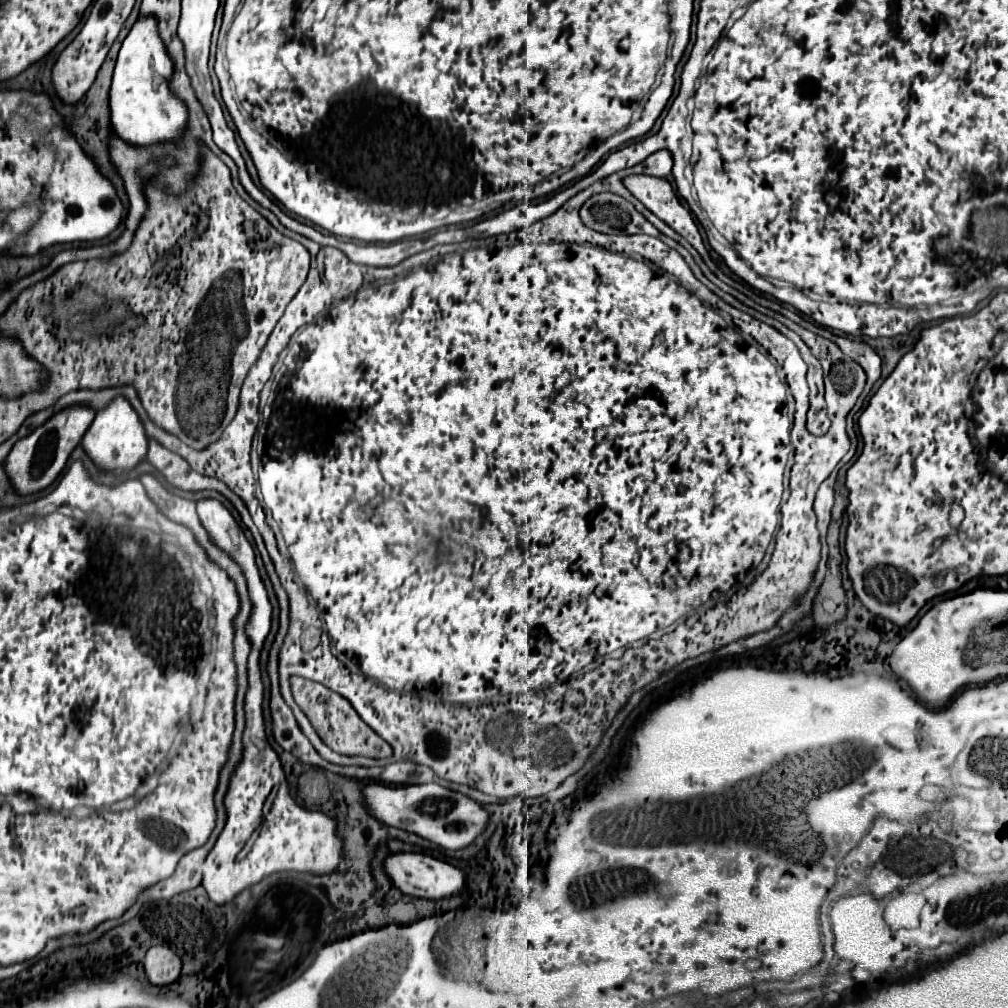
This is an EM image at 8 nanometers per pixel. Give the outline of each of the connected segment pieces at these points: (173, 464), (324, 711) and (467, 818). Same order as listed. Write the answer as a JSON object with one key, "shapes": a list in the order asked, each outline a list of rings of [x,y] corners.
{"shapes":[[[[149,439],[149,451],[147,451],[147,459],[151,465],[155,465],[155,469],[159,469],[163,473],[163,477],[175,485],[181,487],[185,491],[201,491],[201,489],[215,489],[219,493],[223,493],[241,513],[243,523],[251,529],[251,533],[259,533],[257,527],[251,521],[251,515],[247,511],[247,505],[243,503],[243,499],[239,495],[235,495],[223,481],[219,481],[217,477],[207,477],[207,475],[199,475],[197,471],[193,471],[189,467],[189,463],[185,459],[181,459],[177,453],[169,451],[167,447],[163,447],[157,439]]],[[[295,677],[291,679],[291,691],[295,695],[295,701],[299,703],[299,707],[303,707],[303,713],[311,719],[311,725],[315,727],[315,731],[319,733],[319,737],[337,753],[343,755],[363,755],[363,757],[391,757],[391,745],[381,739],[379,735],[375,735],[375,731],[371,731],[371,727],[367,727],[367,723],[363,723],[357,715],[357,711],[351,707],[351,703],[347,703],[347,699],[343,699],[341,695],[337,695],[331,689],[323,689],[321,691],[321,683],[303,679],[303,677]]],[[[371,783],[365,789],[365,801],[371,813],[391,827],[399,827],[411,833],[417,833],[423,839],[437,843],[443,849],[465,849],[471,845],[489,825],[489,813],[475,799],[441,787],[437,783],[425,785],[405,785],[405,787],[387,787]]]]}

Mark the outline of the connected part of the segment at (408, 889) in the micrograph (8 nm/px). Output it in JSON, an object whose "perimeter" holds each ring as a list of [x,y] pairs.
{"perimeter":[[[397,853],[397,855],[391,855],[385,861],[385,869],[387,869],[387,875],[393,879],[393,885],[399,887],[405,895],[411,895],[411,897],[445,899],[445,897],[457,895],[461,891],[461,887],[465,885],[463,871],[459,871],[457,867],[453,867],[445,861],[423,855],[423,853]]]}

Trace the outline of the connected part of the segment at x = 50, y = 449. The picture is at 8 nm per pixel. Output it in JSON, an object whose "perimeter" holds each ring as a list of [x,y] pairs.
{"perimeter":[[[77,403],[77,405],[61,409],[59,413],[49,417],[43,425],[35,427],[27,437],[19,439],[5,459],[5,469],[15,489],[23,495],[29,495],[29,493],[49,487],[57,479],[57,475],[63,471],[71,451],[81,441],[89,425],[93,423],[93,417],[95,417],[95,411],[91,405]]]}

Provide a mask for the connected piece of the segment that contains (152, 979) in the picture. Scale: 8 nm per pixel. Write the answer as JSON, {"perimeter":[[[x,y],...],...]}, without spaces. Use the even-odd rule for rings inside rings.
{"perimeter":[[[167,945],[151,947],[143,959],[143,969],[151,985],[169,985],[177,981],[179,967],[179,957]]]}

